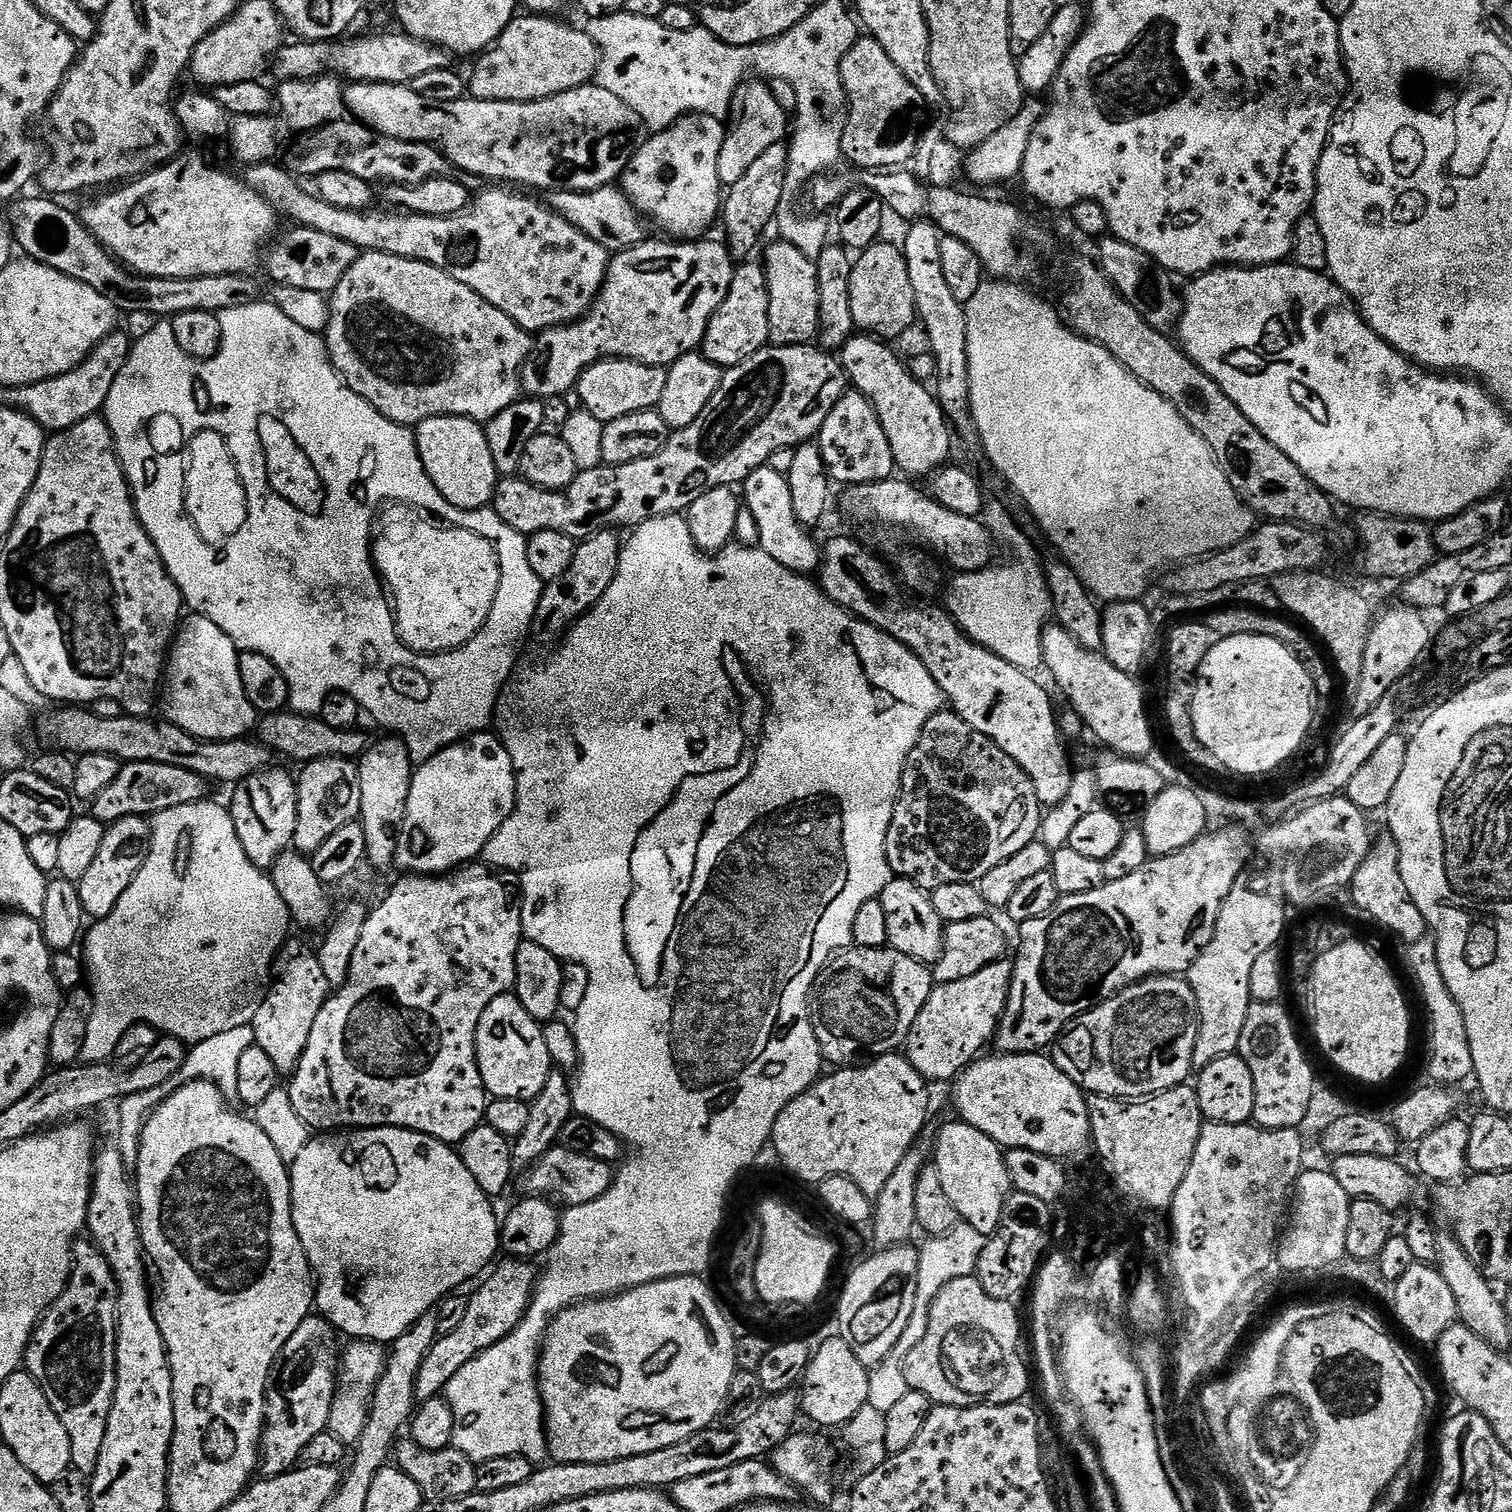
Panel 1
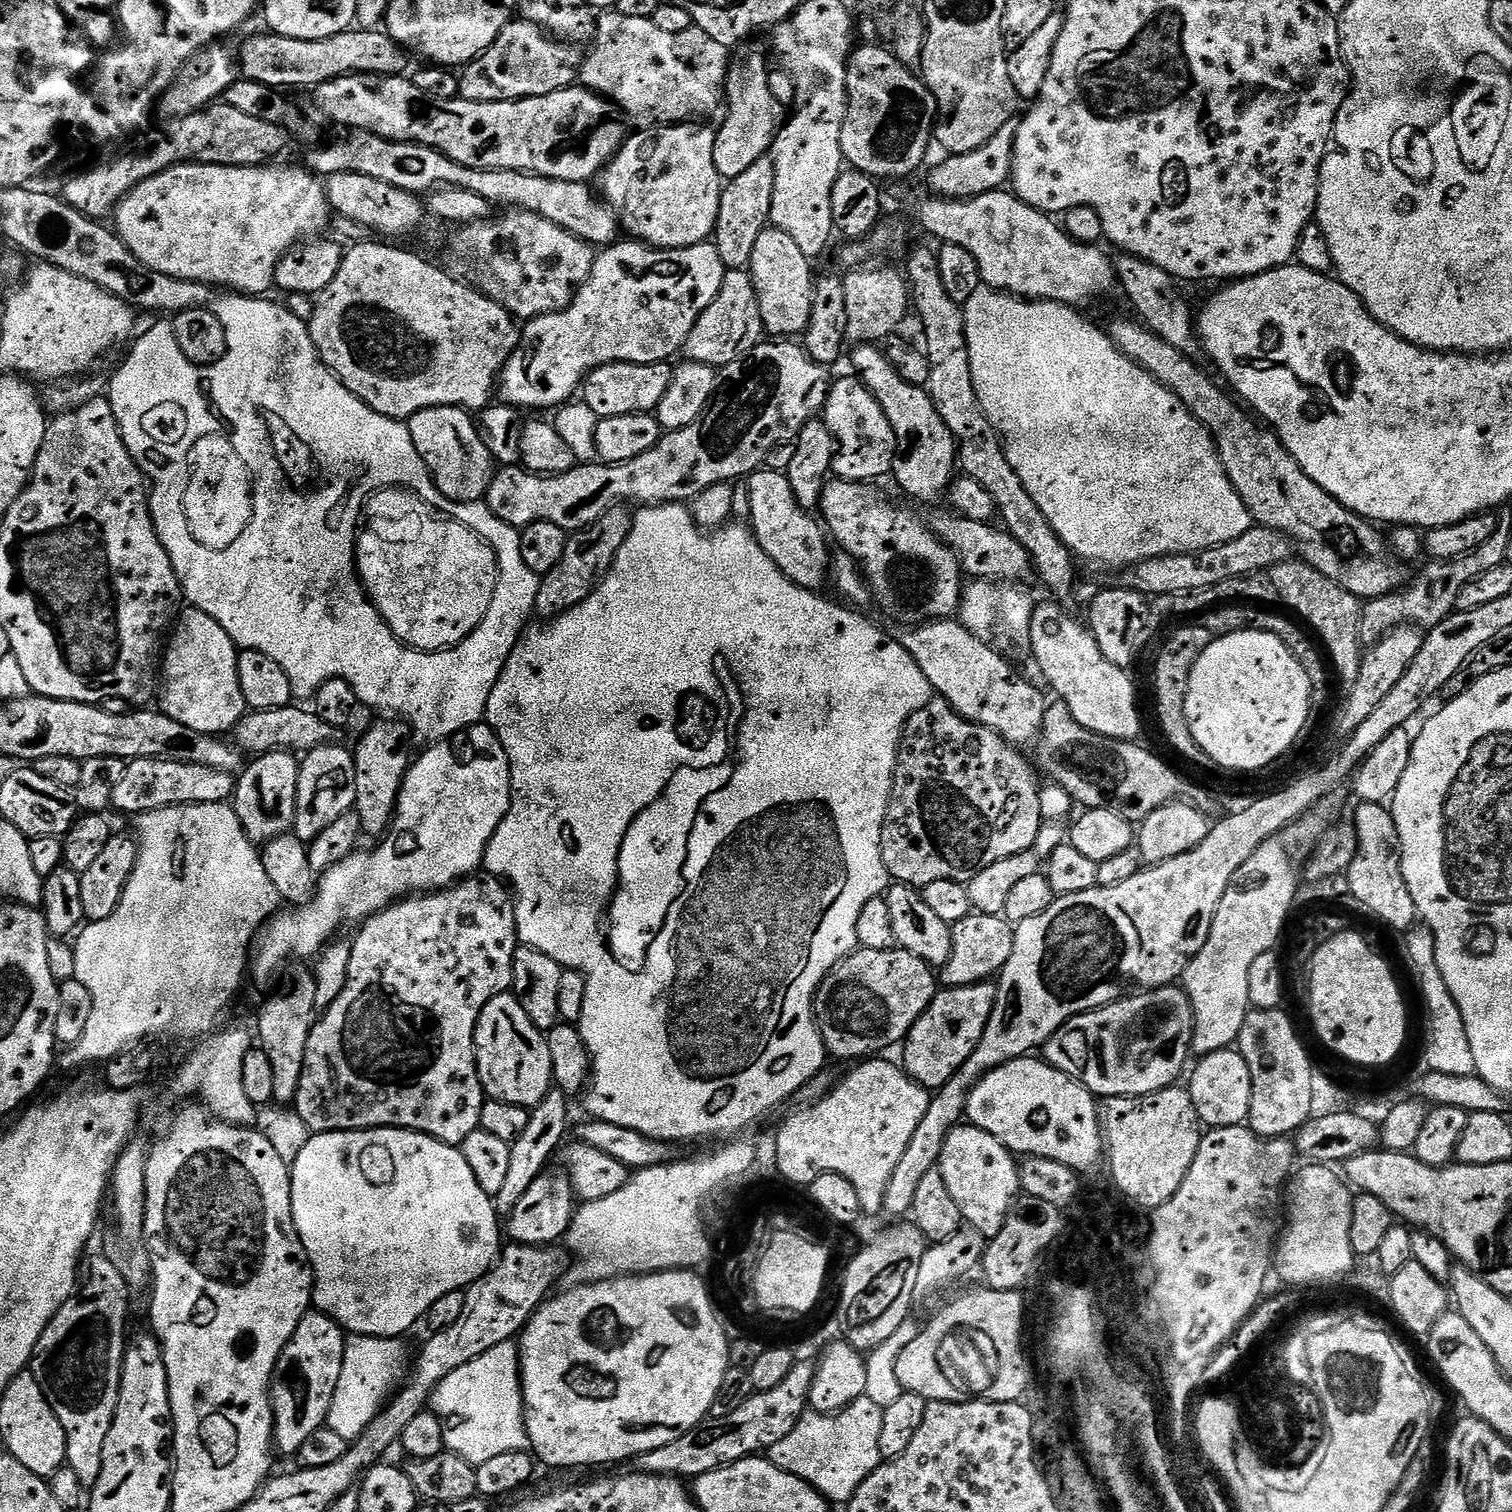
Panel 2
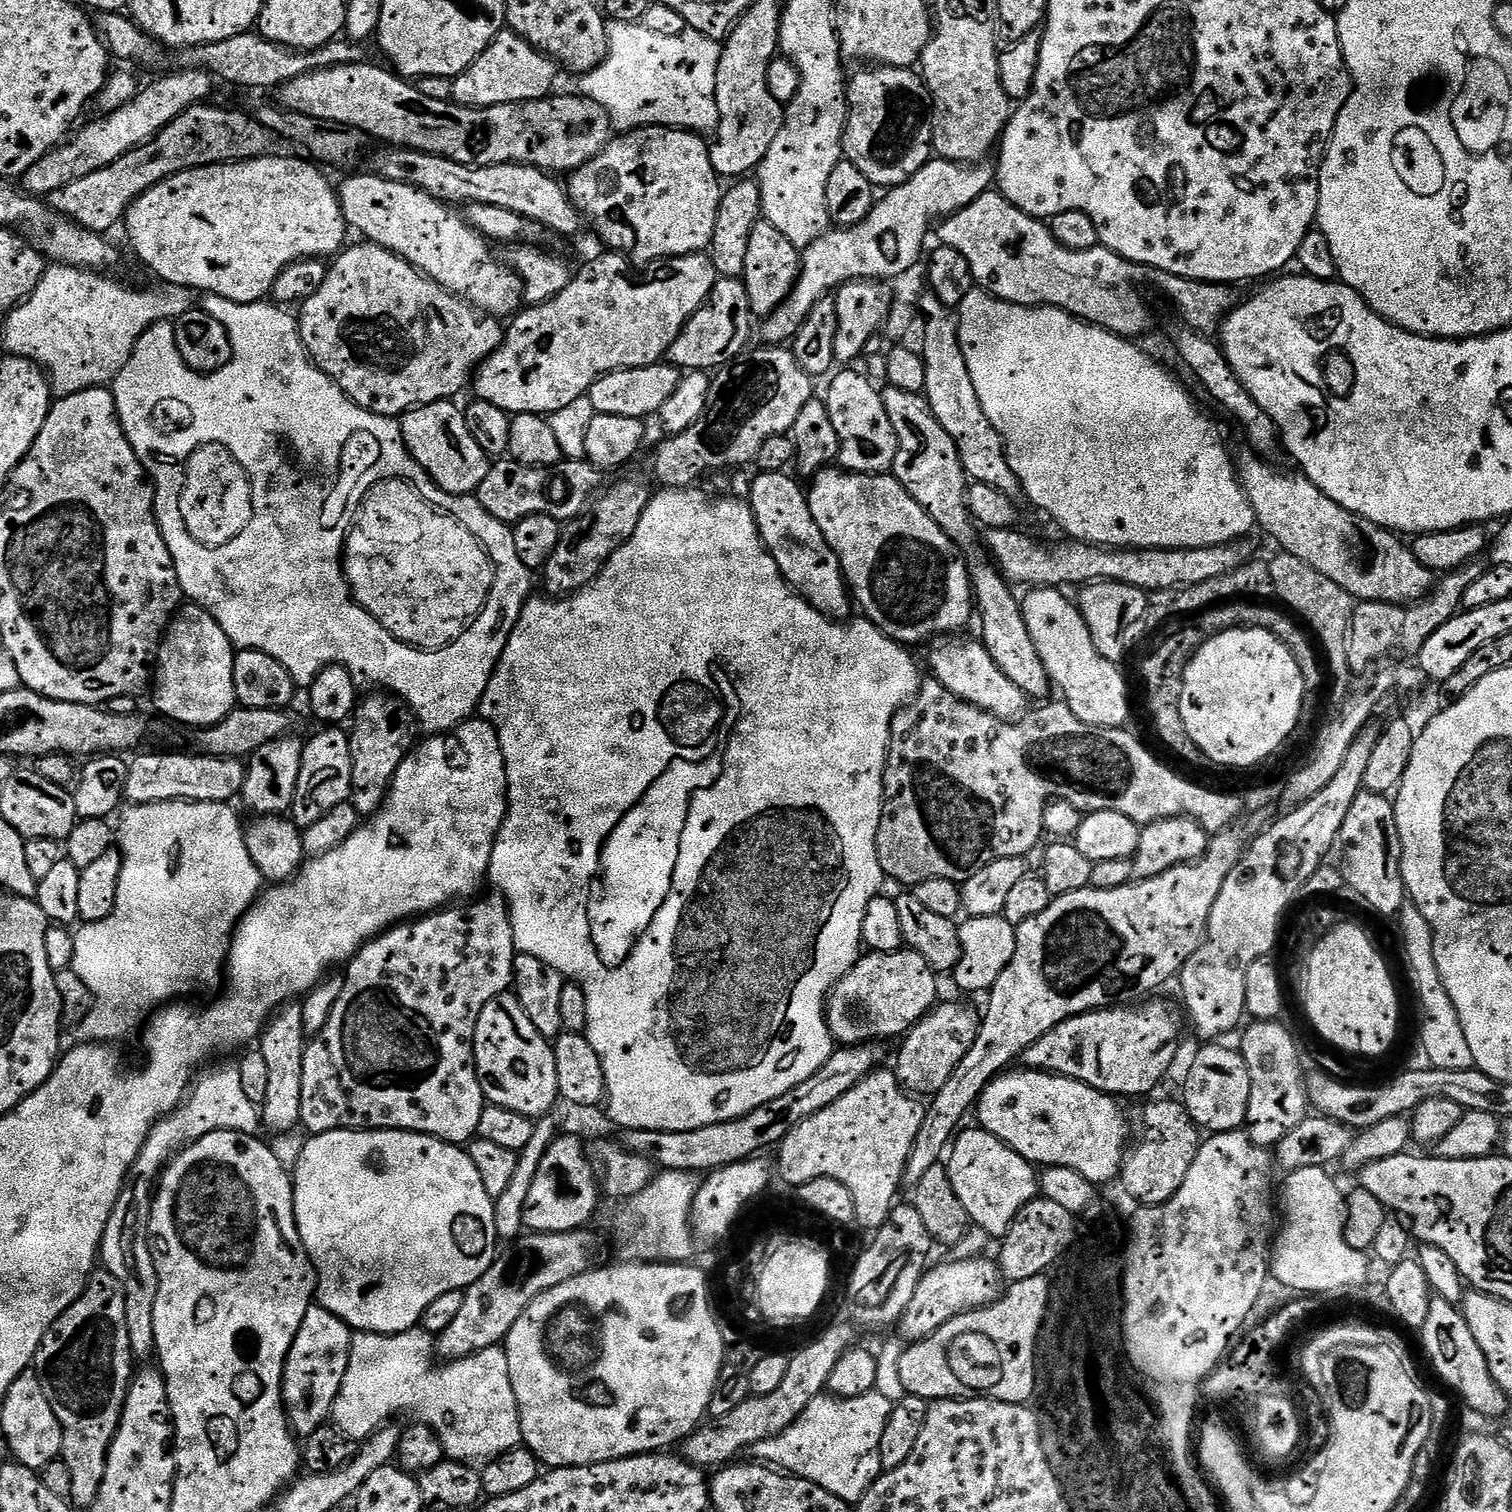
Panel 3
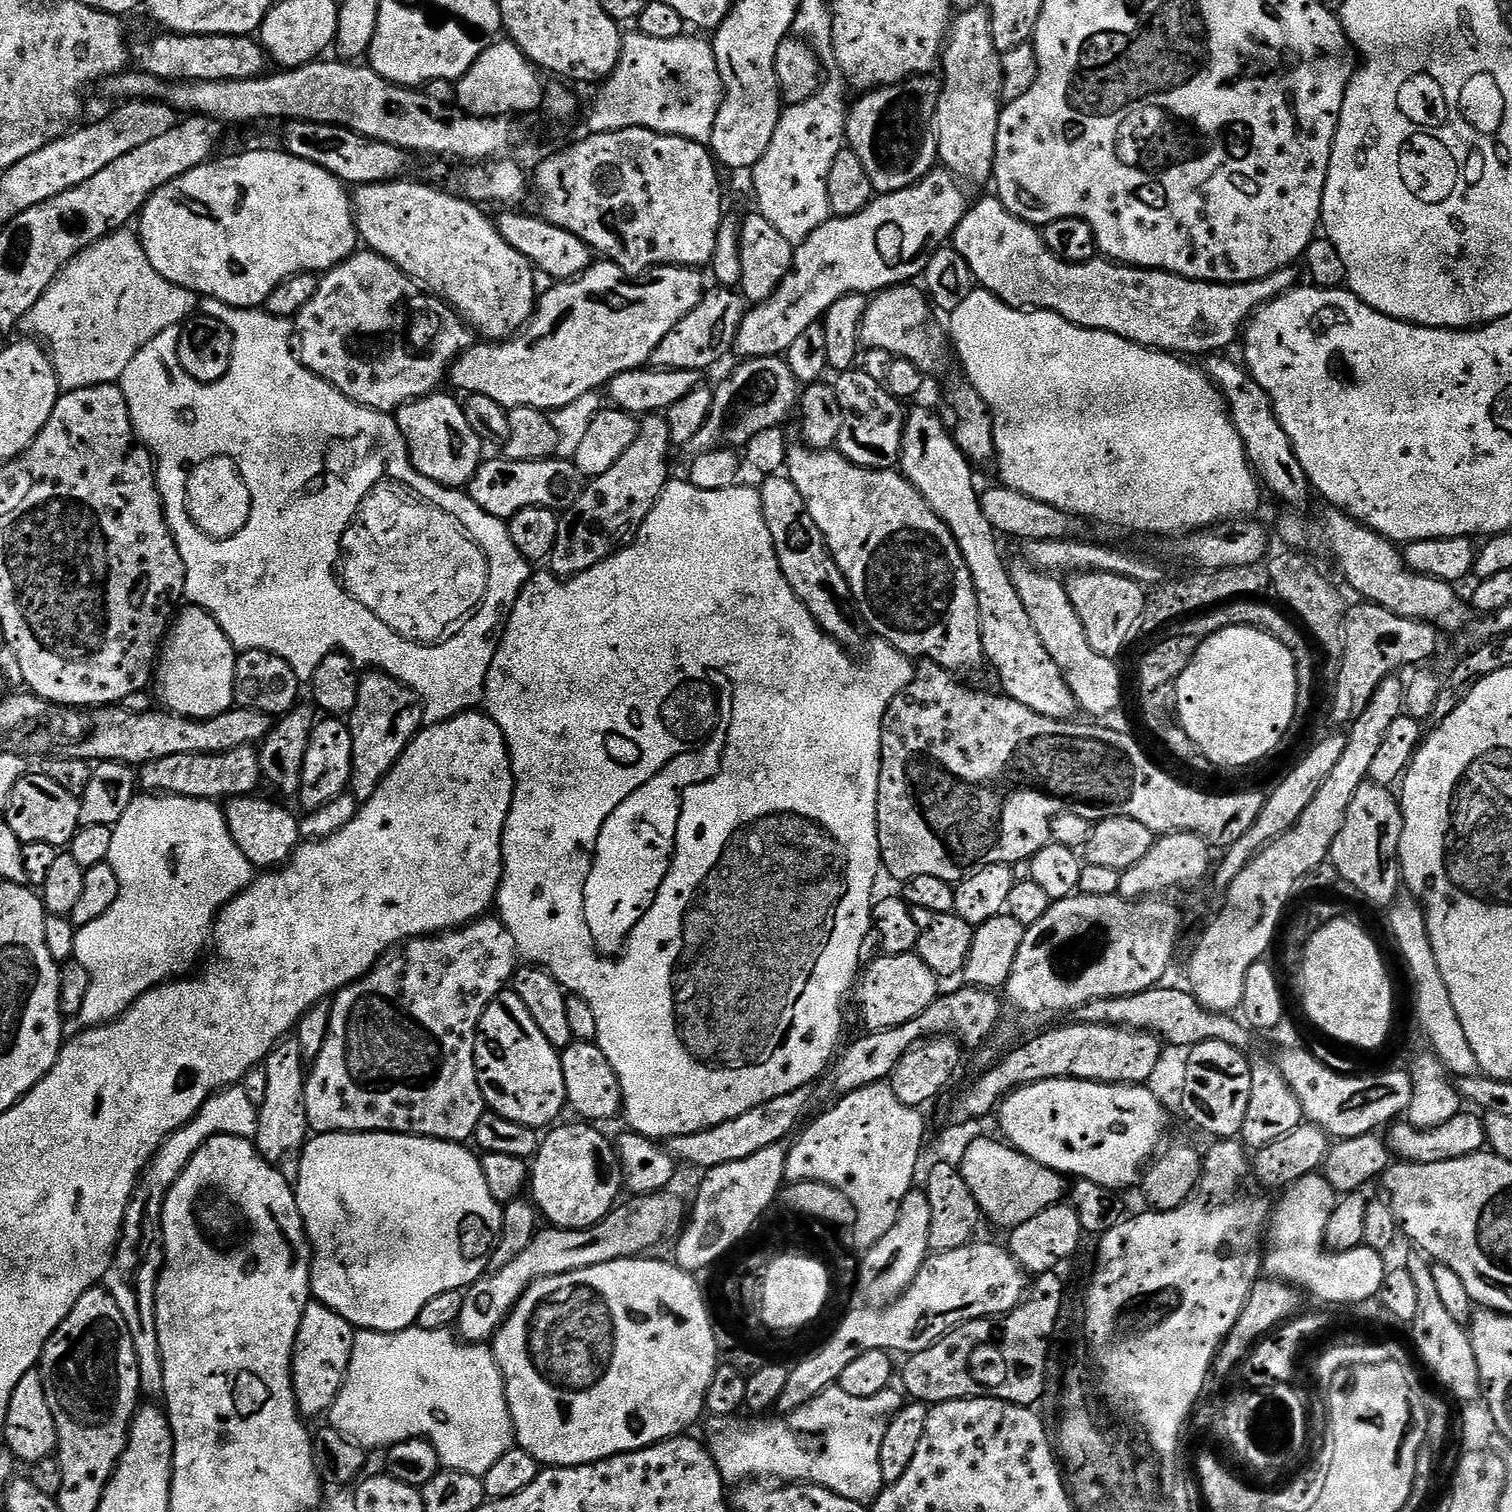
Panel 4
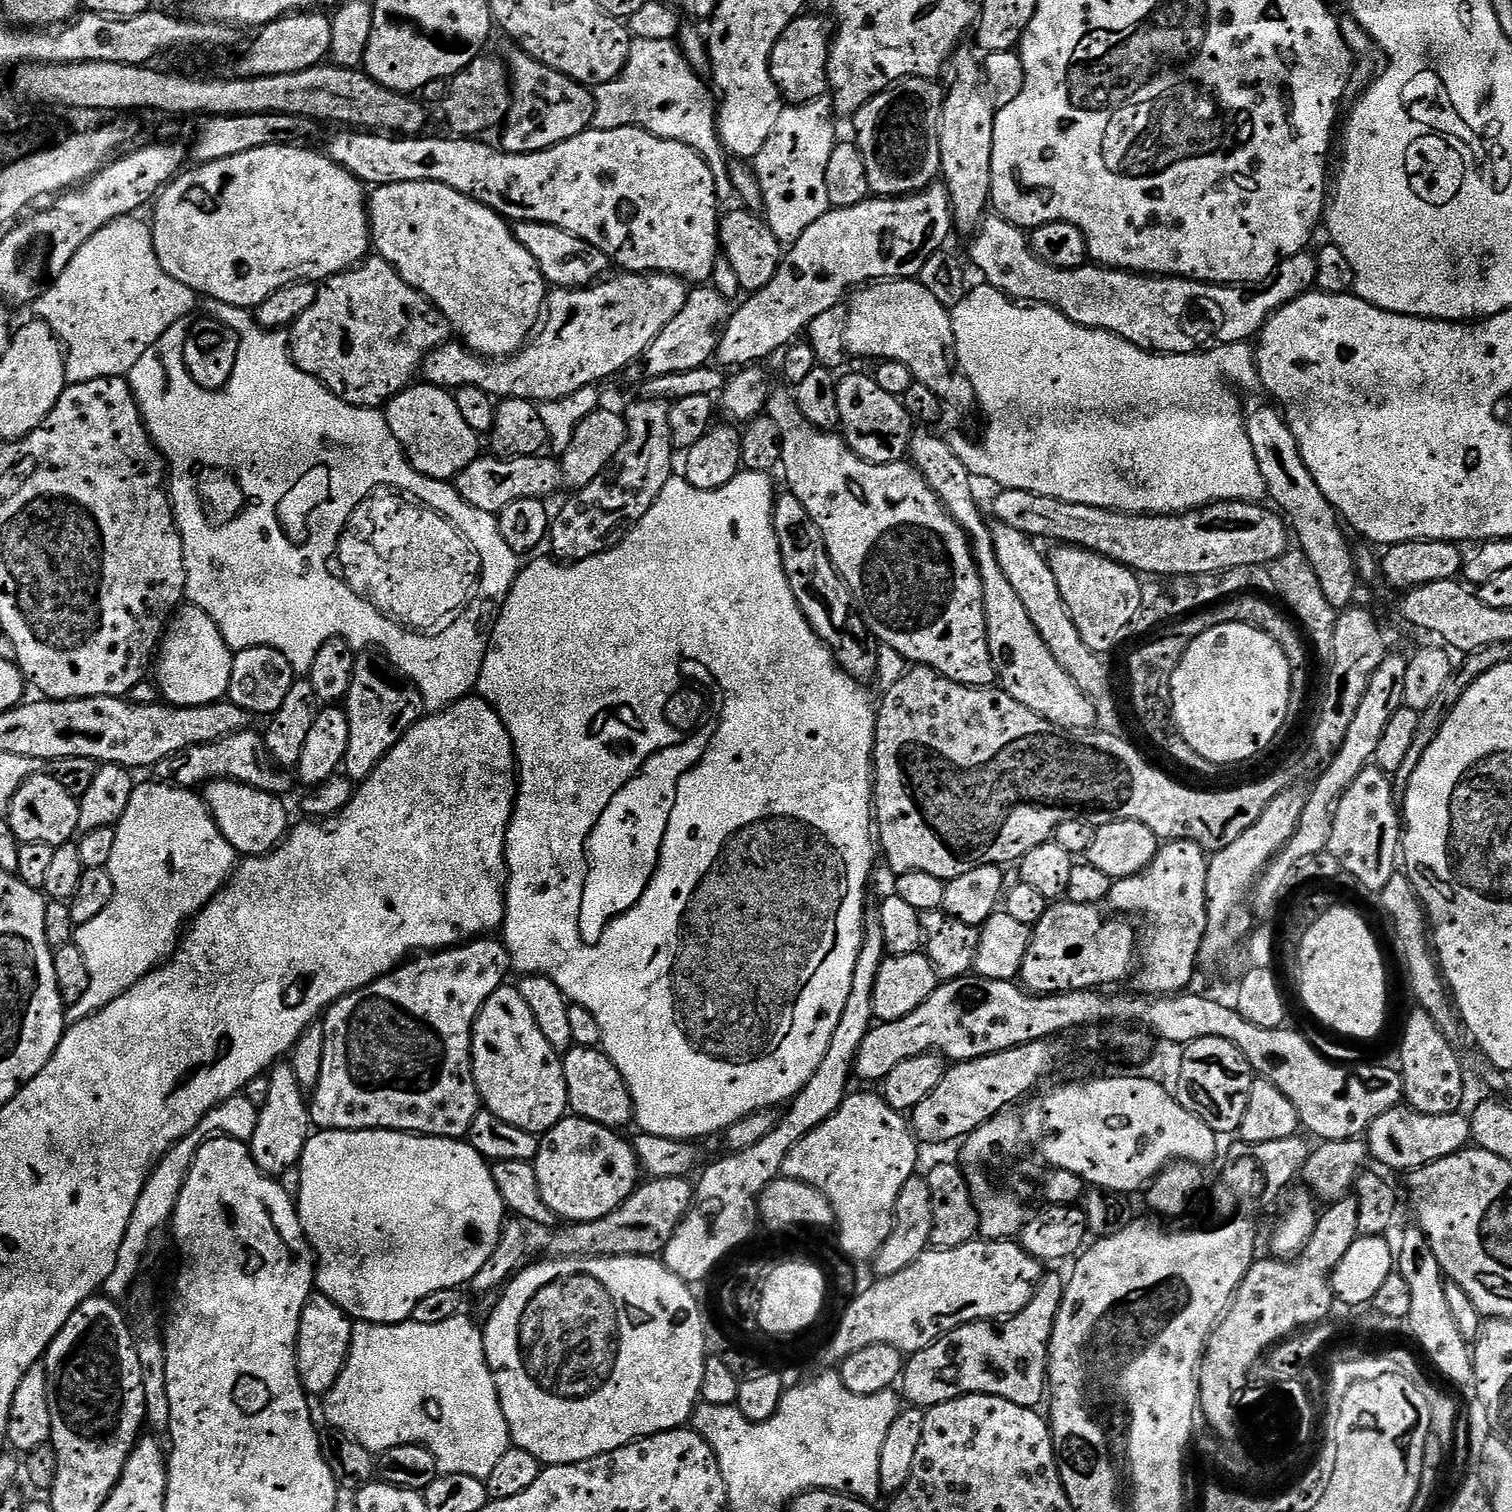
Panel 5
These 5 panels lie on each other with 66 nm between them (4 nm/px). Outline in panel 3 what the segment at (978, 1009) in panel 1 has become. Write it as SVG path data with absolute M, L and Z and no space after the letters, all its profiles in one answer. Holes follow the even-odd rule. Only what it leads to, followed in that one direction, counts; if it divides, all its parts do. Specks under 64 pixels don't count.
M937 1003L899 1041L900 1053L896 1056L894 1071L900 1087L916 1098L935 1096L938 1090L942 1090L942 1086L946 1086L950 1074L958 1070L958 1062L966 1058L966 1050L974 1046L974 1038L980 1032L981 1019L979 1011L976 1013L964 1004Z

